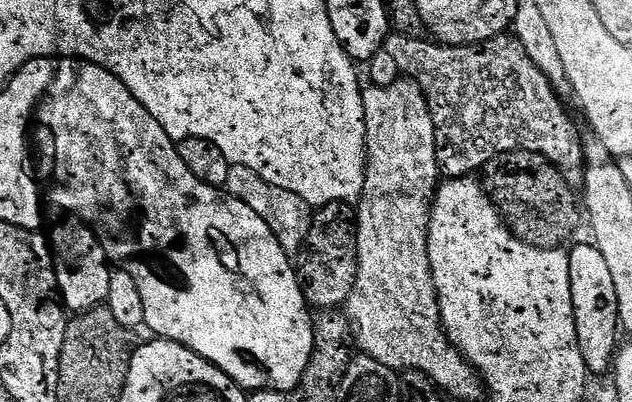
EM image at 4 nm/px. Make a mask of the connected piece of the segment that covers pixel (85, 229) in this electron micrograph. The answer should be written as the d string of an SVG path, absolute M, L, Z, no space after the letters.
M69 220L51 233L53 265L57 268L57 293L66 311L80 312L102 305L106 301L113 278L109 275L111 259L101 246L96 230L81 220Z

